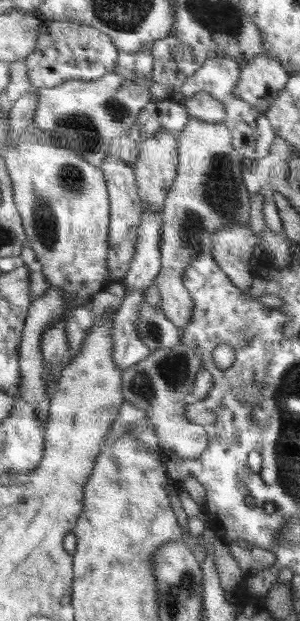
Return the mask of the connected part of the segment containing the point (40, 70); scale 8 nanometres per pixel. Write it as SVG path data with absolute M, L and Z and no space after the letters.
M57 20L44 24L38 34L37 47L23 61L32 88L41 90L67 80L91 81L113 73L118 54L118 48L104 32L75 21Z

